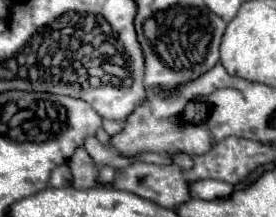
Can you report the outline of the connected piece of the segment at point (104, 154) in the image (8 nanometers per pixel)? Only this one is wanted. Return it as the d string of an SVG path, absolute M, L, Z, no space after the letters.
M87 136L83 146L85 146L85 150L89 152L89 156L91 156L99 166L109 164L109 166L113 166L113 168L125 168L127 164L131 164L129 158L123 158L119 152L115 152L115 150L111 150L111 148L105 148L103 144L99 144L99 140L97 140L95 136Z

